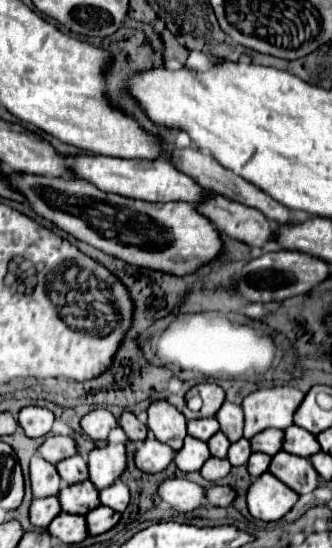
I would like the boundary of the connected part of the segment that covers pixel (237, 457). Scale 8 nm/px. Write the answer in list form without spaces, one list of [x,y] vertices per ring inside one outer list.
[[[240,439],[240,441],[236,441],[236,443],[232,443],[230,445],[230,449],[228,449],[228,461],[236,467],[236,465],[244,465],[246,461],[248,461],[248,457],[250,457],[250,443],[248,443],[248,439]]]

